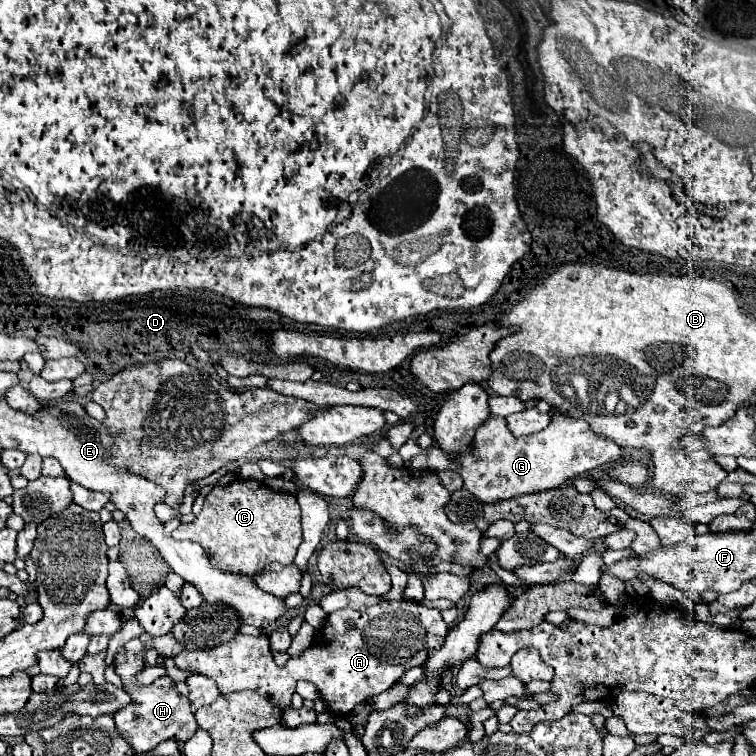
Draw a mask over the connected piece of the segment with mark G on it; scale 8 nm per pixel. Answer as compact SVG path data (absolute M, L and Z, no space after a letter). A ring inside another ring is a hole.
M492 415L478 427L470 449L466 451L466 455L458 457L458 463L454 463L454 459L440 447L432 447L432 453L422 453L410 459L406 465L418 469L432 467L436 471L456 471L470 493L486 503L492 503L498 499L556 489L570 477L582 475L612 461L620 461L624 457L626 451L622 451L616 443L604 439L602 435L596 435L592 427L582 419L550 415L550 425L544 431L528 437L514 437L512 431L508 431L504 417Z

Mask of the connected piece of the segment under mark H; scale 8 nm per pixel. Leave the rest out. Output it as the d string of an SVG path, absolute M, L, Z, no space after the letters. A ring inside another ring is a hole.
M122 651L116 655L116 673L124 679L124 689L130 693L130 697L134 701L140 701L138 705L128 705L128 707L114 713L116 729L124 737L124 741L132 747L134 753L152 751L152 747L156 747L164 739L174 739L174 741L184 743L198 731L198 723L196 723L194 713L188 703L186 683L174 683L170 677L158 677L152 685L140 687L136 683L134 675L144 669L142 659L144 659L142 653Z

